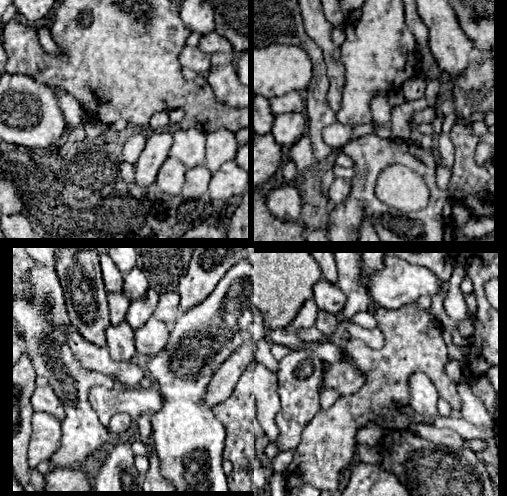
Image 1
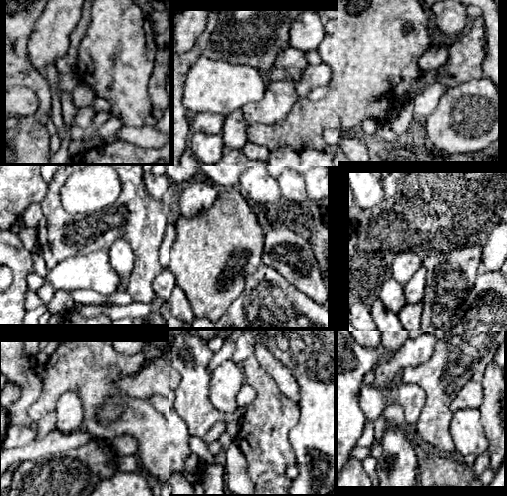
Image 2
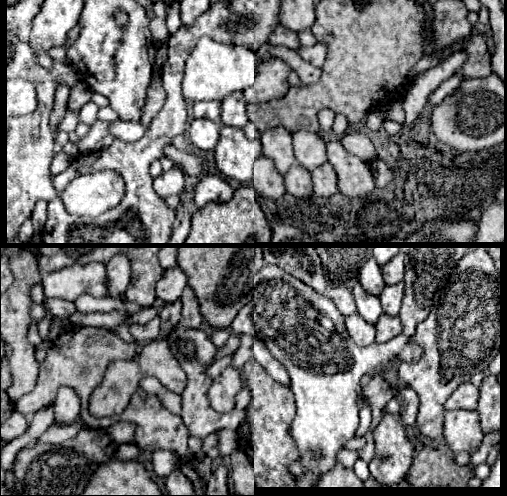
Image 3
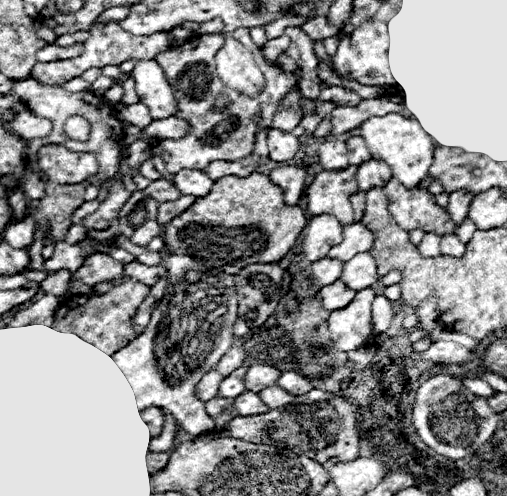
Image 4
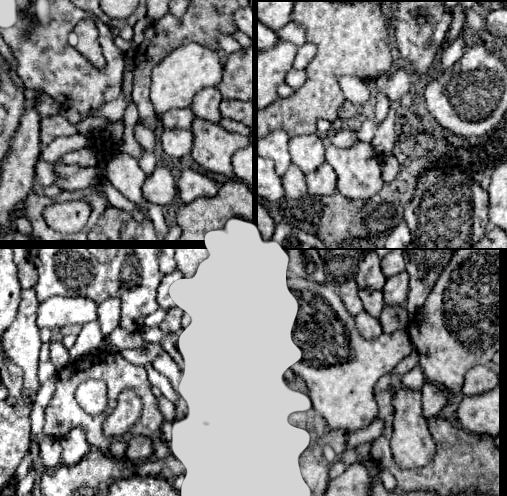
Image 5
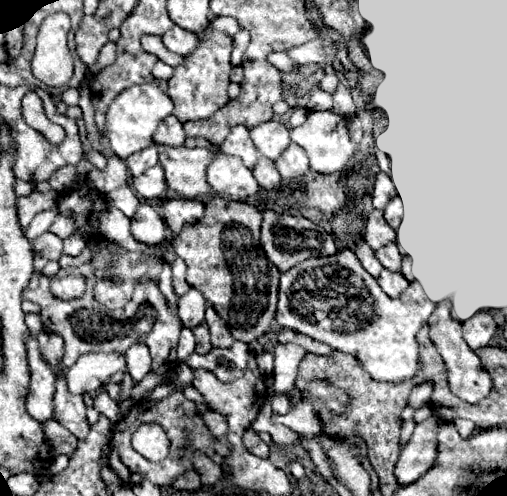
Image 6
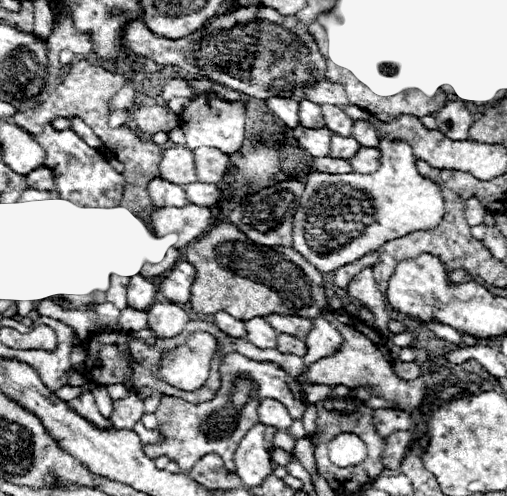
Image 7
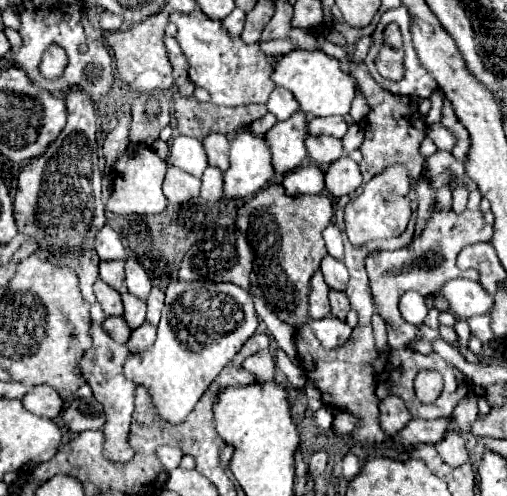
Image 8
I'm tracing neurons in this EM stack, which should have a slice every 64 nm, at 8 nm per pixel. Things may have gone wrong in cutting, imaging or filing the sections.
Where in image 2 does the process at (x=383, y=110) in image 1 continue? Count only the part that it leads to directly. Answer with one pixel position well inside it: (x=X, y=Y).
(x=109, y=128)

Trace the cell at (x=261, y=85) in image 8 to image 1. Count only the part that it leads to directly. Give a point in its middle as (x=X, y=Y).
(x=226, y=87)

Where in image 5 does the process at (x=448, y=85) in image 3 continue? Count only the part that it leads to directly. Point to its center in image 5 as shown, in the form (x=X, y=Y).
(x=452, y=56)

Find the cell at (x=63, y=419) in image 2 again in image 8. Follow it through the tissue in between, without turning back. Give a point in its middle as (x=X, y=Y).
(x=452, y=451)

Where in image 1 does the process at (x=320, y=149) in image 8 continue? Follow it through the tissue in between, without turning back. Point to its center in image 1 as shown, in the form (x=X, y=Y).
(x=287, y=127)

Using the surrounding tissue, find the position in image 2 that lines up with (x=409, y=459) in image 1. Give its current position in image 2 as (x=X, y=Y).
(x=88, y=466)

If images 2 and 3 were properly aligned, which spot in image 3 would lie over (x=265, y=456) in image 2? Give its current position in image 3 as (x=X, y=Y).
(x=261, y=450)

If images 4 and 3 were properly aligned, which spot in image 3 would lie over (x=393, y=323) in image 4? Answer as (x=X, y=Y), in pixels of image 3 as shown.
(x=369, y=136)

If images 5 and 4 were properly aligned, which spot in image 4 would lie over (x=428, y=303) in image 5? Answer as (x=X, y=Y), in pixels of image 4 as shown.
(x=244, y=438)

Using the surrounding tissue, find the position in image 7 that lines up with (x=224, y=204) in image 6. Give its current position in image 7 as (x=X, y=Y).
(x=201, y=245)

